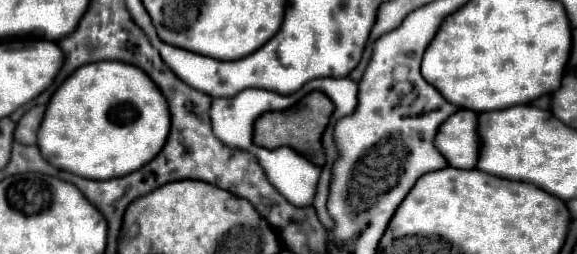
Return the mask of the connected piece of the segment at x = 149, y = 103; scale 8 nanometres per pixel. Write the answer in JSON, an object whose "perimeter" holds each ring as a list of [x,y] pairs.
{"perimeter":[[[107,60],[85,64],[53,94],[37,146],[49,164],[83,178],[107,180],[145,166],[165,146],[171,128],[167,100],[137,66]]]}

